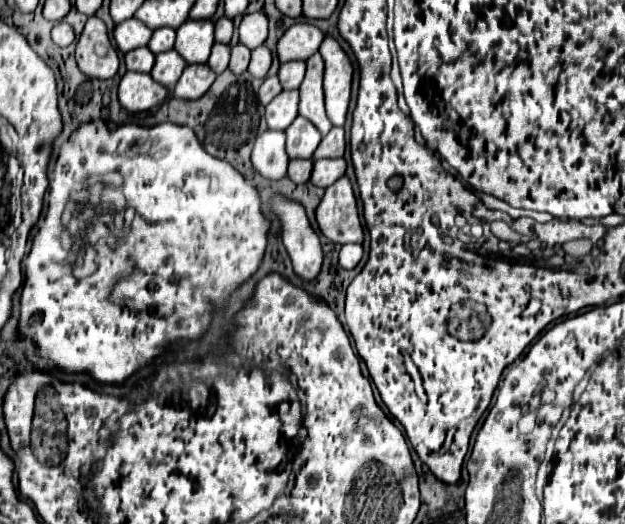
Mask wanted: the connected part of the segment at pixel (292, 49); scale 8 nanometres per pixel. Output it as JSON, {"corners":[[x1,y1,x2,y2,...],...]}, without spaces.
{"corners":[[295,22,291,28,285,30,285,34,277,42,279,62,307,60,319,50,323,38,325,34,317,26,309,22]]}

